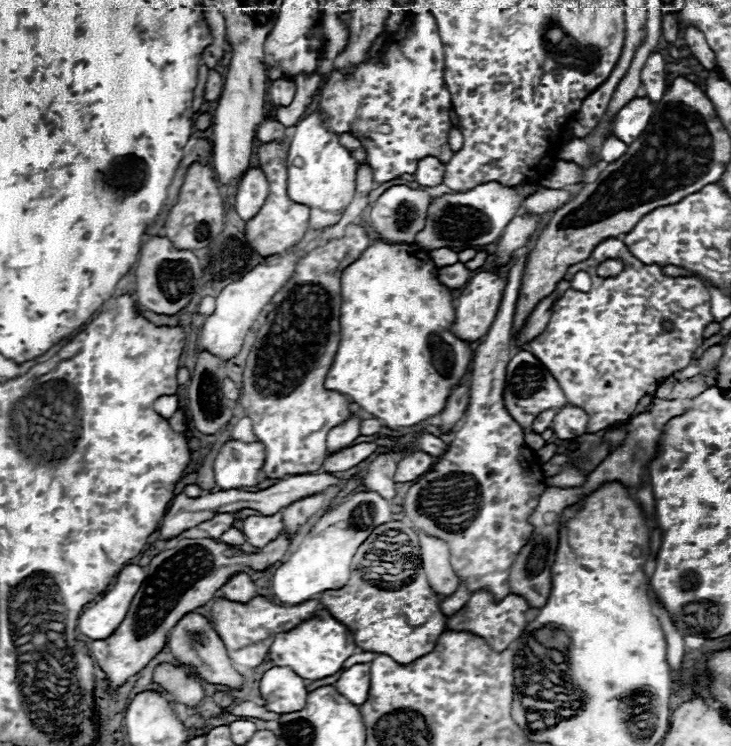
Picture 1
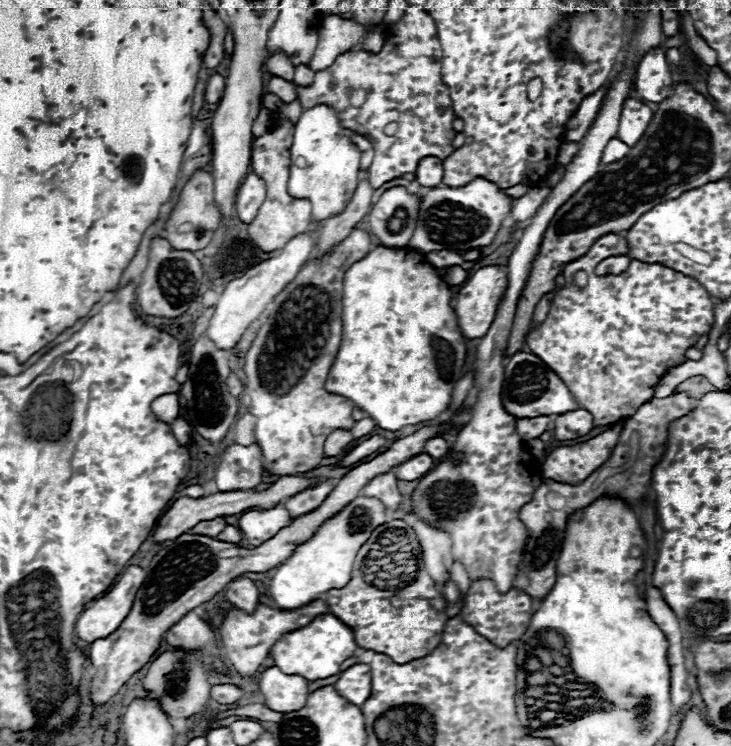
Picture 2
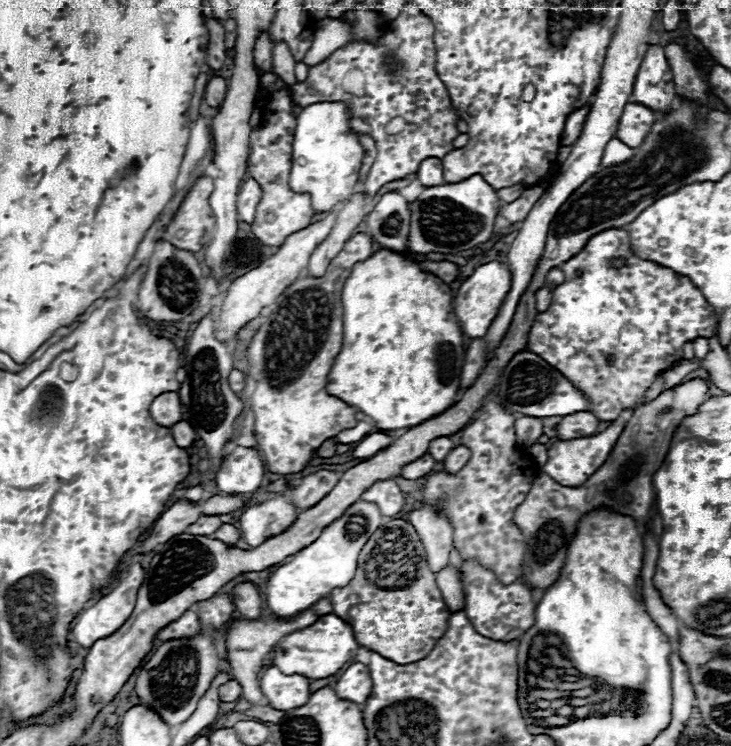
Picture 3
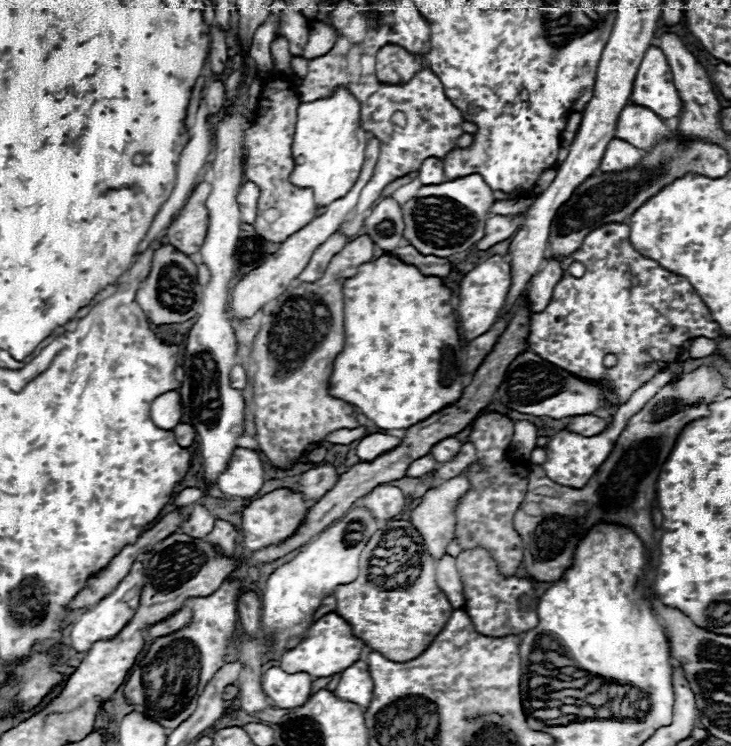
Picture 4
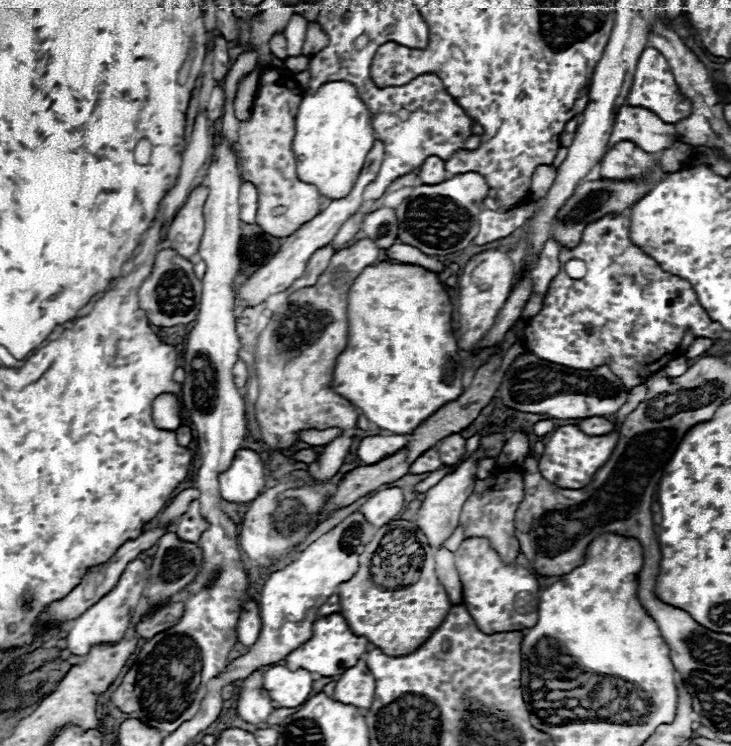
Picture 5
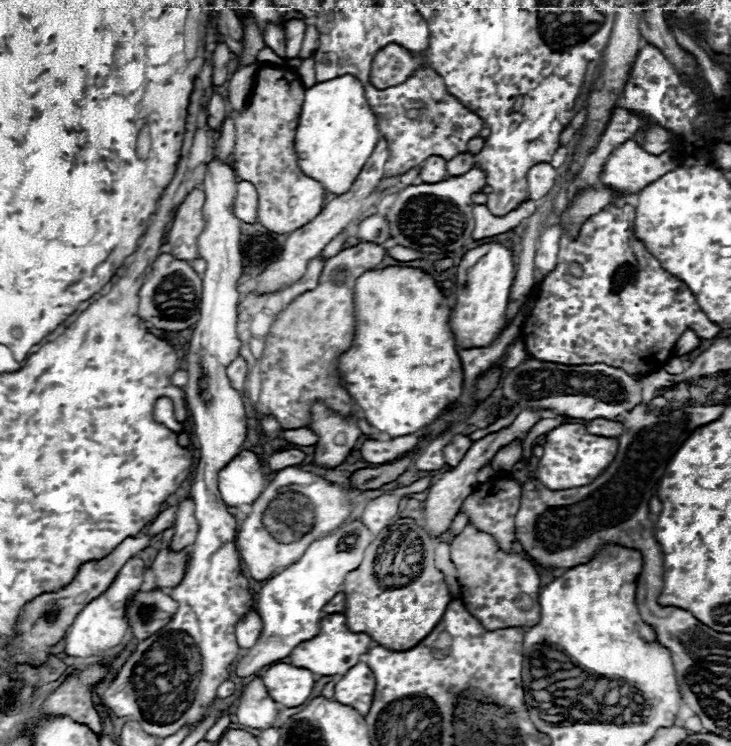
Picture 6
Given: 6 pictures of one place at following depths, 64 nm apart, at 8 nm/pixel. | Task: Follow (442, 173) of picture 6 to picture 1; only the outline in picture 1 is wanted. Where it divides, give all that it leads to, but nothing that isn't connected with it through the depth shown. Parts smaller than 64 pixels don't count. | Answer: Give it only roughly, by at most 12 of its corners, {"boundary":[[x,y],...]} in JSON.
{"boundary":[[434,156],[418,162],[414,176],[420,186],[436,186],[444,164]]}

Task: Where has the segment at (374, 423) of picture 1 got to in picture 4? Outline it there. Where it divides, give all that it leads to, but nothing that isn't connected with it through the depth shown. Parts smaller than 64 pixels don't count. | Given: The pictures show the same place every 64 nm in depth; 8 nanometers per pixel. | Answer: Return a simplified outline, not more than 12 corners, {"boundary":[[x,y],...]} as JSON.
{"boundary":[[364,426],[334,430],[322,442],[350,444],[364,436]]}

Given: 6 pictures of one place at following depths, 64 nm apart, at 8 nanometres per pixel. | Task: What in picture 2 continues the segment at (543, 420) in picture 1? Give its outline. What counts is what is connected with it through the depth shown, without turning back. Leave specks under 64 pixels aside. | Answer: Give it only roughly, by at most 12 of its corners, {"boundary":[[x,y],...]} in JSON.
{"boundary":[[550,416],[516,420],[524,442],[540,438],[548,430]]}

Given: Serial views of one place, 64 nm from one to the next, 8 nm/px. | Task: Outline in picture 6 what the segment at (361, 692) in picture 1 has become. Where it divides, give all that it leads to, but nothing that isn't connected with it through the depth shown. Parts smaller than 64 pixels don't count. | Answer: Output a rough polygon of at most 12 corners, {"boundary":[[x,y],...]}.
{"boundary":[[358,662],[336,682],[334,700],[366,716],[372,670]]}

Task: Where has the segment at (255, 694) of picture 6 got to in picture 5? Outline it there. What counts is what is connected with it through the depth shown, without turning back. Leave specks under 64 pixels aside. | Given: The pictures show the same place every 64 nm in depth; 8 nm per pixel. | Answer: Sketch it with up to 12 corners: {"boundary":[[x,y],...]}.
{"boundary":[[262,672],[244,678],[238,716],[260,726],[274,712]]}

